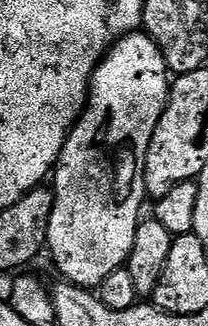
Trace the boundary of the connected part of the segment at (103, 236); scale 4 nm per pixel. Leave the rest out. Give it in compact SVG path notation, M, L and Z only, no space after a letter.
M142 30L121 36L103 55L90 79L87 106L68 134L52 173L54 205L46 239L55 266L69 283L79 288L97 289L104 278L108 278L112 270L123 267L132 254L132 242L136 242L136 230L144 216L142 200L147 199L144 158L148 154L148 142L152 142L152 130L156 130L156 122L160 122L160 114L170 97L171 83L171 73L156 42Z

